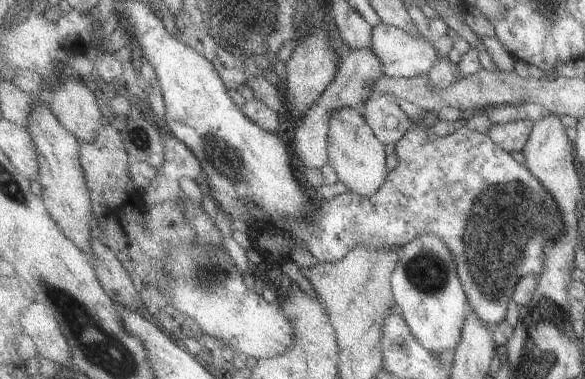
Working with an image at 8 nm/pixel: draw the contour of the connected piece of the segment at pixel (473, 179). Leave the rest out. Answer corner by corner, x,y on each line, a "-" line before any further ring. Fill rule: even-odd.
422,119
420,121
412,120
412,124
406,135
400,139
400,141
394,145
395,154
397,155
398,163
393,171
389,173
385,184
371,196
363,196
356,192
350,192
342,194
338,197
333,197
320,203
317,201
317,208
311,216
306,218
282,218
274,222
276,227
280,227
280,230
286,230
299,240
303,241
304,247
308,248
320,262
335,262
342,259
356,244
364,244
374,246
378,248
398,248
403,245
409,244
413,239
420,237
424,234
436,234
440,236
453,251
455,258
457,259
457,270
461,277
462,283
465,285
466,293
469,295
469,300
473,311
478,314
479,318
482,318
487,324
494,326
500,321
504,320
509,310
510,302
513,300
513,293
518,281
525,275
535,275
540,277
542,270
545,268
545,245
549,244
553,239
561,236
564,231
563,219
561,216
561,210
559,209
558,202
554,199
554,196
542,185
541,181
538,181
537,177
528,169
528,166
522,163
518,163
510,153
505,149
502,149
501,145
498,145
488,134
479,132
478,130
471,130
469,127
462,125
460,129
455,130
447,136
437,137
428,135
428,127
424,125

